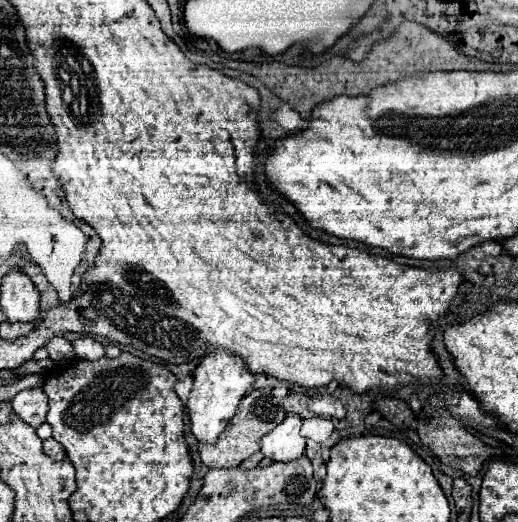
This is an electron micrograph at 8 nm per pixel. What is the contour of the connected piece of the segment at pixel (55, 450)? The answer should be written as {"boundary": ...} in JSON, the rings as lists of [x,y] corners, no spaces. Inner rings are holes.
{"boundary":[[[54,438],[44,440],[44,454],[46,454],[46,456],[50,456],[52,460],[64,460],[64,458],[66,458],[64,448],[62,448]]]}

